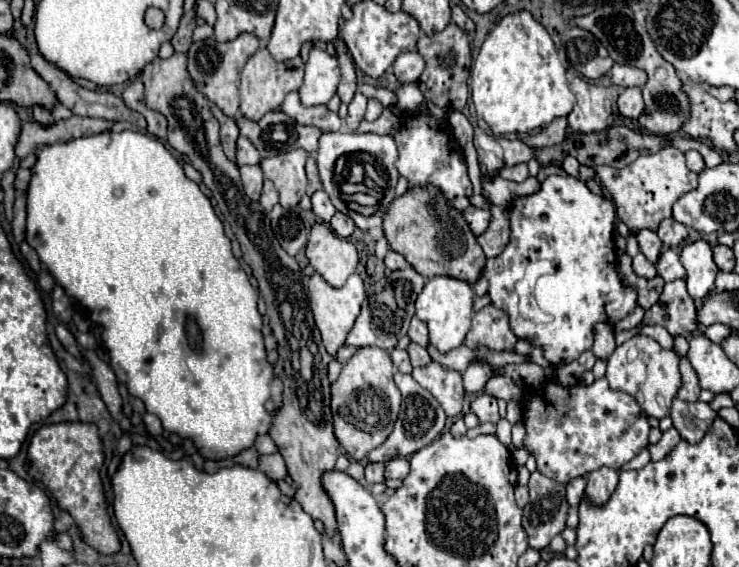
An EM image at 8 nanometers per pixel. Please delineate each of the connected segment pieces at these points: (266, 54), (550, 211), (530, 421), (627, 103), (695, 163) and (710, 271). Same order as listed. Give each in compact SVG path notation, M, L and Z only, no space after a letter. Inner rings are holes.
M258 49L246 63L246 67L242 69L242 83L240 83L240 113L246 115L248 119L258 121L264 113L274 111L276 105L280 105L280 101L284 101L284 97L292 91L298 91L302 85L302 77L304 77L304 61L300 57L294 57L290 61L278 63L272 59L270 51Z
M580 167L580 173L582 173L582 179L576 179L570 175L550 175L540 185L538 193L528 195L528 197L518 197L514 201L514 205L510 209L510 227L512 227L510 243L498 257L492 257L486 261L486 271L484 271L484 277L490 283L488 295L492 299L492 305L508 313L512 333L518 339L526 339L530 345L540 347L544 351L544 357L552 365L570 363L570 361L578 359L580 353L590 351L592 343L594 343L594 325L610 323L610 327L616 329L616 323L634 311L636 299L638 299L636 289L632 285L624 285L616 271L616 251L614 251L616 211L614 211L614 205L610 199L598 197L586 187L584 179L594 177L592 169ZM532 259L550 259L550 263L558 271L568 271L568 285L578 287L576 305L570 305L570 309L562 311L560 317L556 315L556 319L552 319L550 323L534 323L534 321L520 317L520 313L518 313L518 295L514 291L514 285L516 285L516 281L520 281L524 277L524 269L526 269L528 261L532 261Z
M606 377L592 385L560 387L558 383L544 383L528 387L526 395L526 439L524 447L536 457L540 473L554 481L568 483L574 477L588 475L594 469L620 469L648 445L648 417L628 393L608 389Z
M628 87L628 89L620 89L620 97L618 97L618 109L624 117L630 119L638 119L644 111L644 101L642 101L642 89L640 87Z
M688 151L688 153L686 153L686 165L688 165L692 171L700 173L700 171L704 169L704 159L702 159L702 155L700 155L698 151Z
M706 241L686 243L680 253L682 265L686 267L688 293L694 301L702 301L712 289L718 267L712 259L712 247Z

